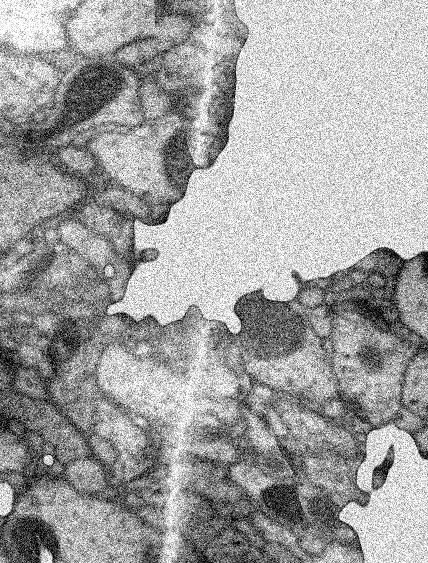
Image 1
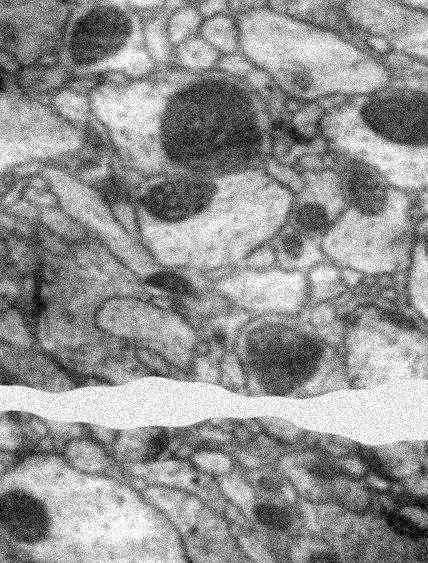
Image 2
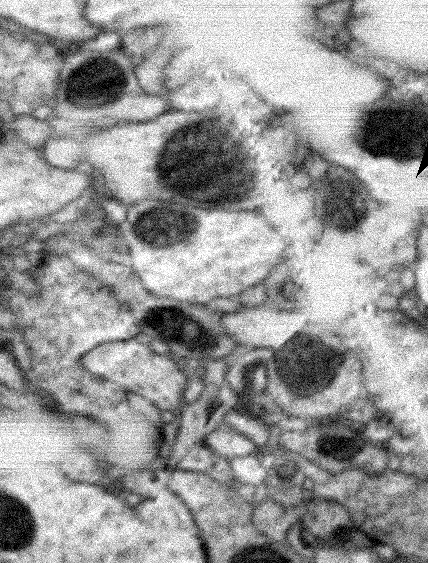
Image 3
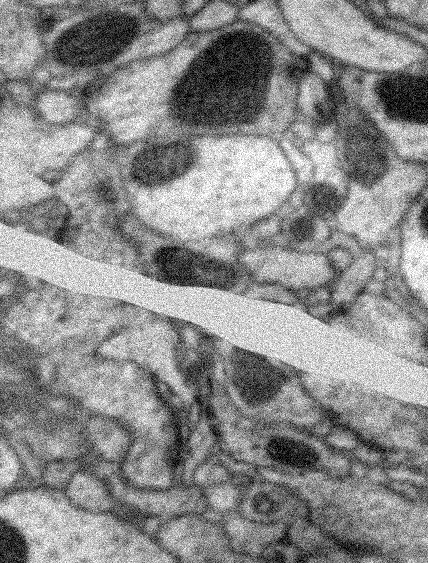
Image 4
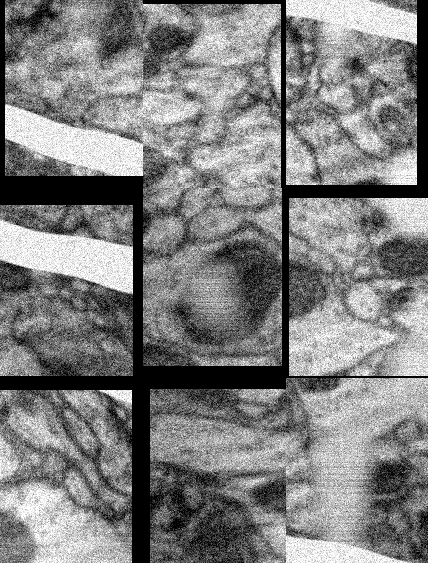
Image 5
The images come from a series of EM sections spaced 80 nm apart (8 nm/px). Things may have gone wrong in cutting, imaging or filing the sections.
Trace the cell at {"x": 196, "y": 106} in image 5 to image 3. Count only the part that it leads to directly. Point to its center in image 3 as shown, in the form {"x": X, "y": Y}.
{"x": 265, "y": 327}

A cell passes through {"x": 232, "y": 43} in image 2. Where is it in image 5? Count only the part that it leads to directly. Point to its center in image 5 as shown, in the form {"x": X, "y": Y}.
{"x": 248, "y": 188}

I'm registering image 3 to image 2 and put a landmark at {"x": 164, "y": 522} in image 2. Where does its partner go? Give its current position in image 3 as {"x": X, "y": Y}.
{"x": 184, "y": 509}

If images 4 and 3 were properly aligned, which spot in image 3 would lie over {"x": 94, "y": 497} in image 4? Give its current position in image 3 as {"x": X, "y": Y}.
{"x": 89, "y": 471}

